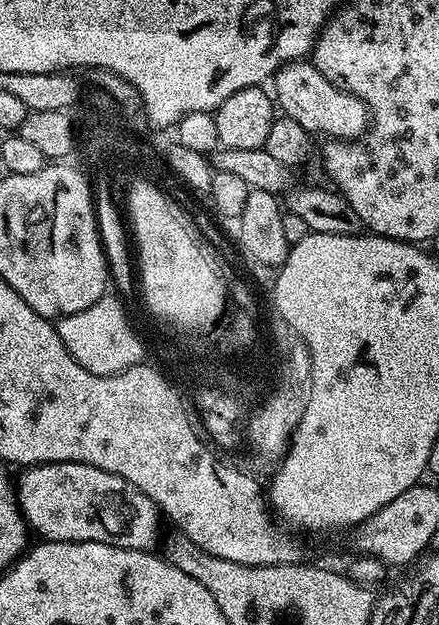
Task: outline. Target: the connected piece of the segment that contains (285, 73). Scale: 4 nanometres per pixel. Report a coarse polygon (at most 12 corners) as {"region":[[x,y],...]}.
{"region":[[309,60],[272,78],[285,116],[322,139],[353,141],[370,110]]}

